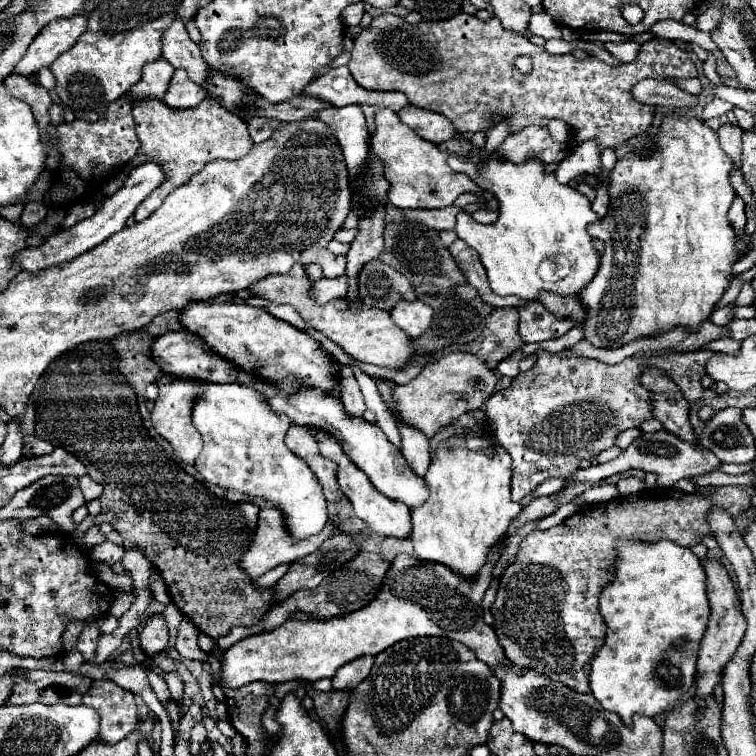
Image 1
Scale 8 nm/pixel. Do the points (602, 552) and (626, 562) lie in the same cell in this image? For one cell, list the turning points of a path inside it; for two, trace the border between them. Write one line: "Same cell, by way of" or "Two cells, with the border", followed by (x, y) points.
Two cells, with the border (600, 594), (605, 585), (612, 581), (613, 563), (616, 561), (614, 546), (618, 540), (624, 538), (648, 542), (660, 541)

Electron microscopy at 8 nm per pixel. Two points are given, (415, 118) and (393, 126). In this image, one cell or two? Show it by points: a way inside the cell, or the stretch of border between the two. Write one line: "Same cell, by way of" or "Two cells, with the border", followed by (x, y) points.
Two cells, with the border (398, 114), (399, 119), (413, 129), (417, 135), (420, 135), (425, 141), (430, 141), (438, 146)

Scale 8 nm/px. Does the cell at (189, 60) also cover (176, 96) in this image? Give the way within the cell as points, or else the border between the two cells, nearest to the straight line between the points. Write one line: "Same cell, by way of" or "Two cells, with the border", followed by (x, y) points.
Two cells, with the border (175, 69), (185, 69), (185, 71), (187, 71), (188, 73), (188, 76), (197, 85), (204, 86)

